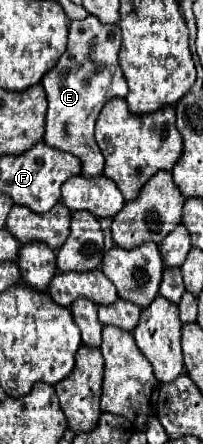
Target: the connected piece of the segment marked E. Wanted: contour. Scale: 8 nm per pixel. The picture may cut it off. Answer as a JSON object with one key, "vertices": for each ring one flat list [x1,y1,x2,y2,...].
{"vertices":[[96,16,74,20,70,22,66,52,42,80,48,98,44,142,80,158,86,178,96,178,104,172,104,156,94,140,96,118,108,100,126,98,128,94,128,84,118,64,118,50,120,28,116,24,102,24]]}

